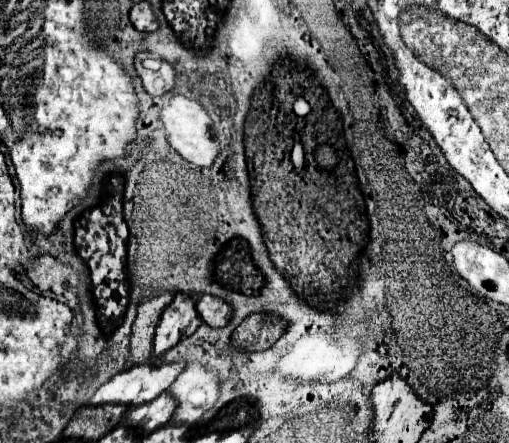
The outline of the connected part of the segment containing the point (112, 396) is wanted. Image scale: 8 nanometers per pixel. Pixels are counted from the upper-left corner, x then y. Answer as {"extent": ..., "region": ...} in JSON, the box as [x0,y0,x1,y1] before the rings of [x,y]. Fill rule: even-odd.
{"extent":[86,362,184,406],"region":[[[184,362],[176,364],[142,364],[132,366],[114,378],[110,378],[106,384],[102,384],[96,394],[90,398],[86,406],[100,406],[100,404],[122,404],[122,406],[140,406],[146,402],[152,402],[156,396],[160,396],[184,370]]]}

